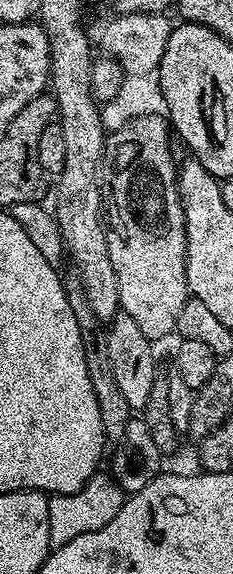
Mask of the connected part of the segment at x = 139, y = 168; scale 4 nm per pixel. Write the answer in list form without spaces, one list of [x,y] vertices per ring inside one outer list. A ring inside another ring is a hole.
[[[140,116],[134,120],[128,121],[123,128],[109,132],[104,139],[104,163],[110,166],[110,172],[104,175],[104,211],[108,216],[108,227],[113,233],[107,234],[108,257],[112,257],[112,269],[116,269],[116,285],[120,293],[119,308],[132,321],[136,321],[136,326],[140,328],[140,333],[148,337],[151,341],[159,341],[165,335],[174,335],[178,326],[180,309],[184,309],[187,298],[190,295],[188,281],[186,280],[186,218],[182,208],[182,198],[178,192],[178,169],[179,164],[174,163],[174,151],[170,148],[170,139],[172,140],[172,128],[163,116]]]

